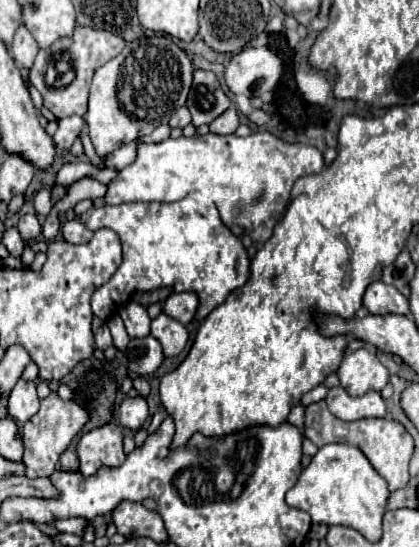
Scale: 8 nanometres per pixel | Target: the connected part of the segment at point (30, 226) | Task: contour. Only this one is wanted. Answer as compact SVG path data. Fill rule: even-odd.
M23 215L17 223L17 229L19 229L19 233L25 241L35 239L37 235L41 235L41 223L39 223L37 215Z

